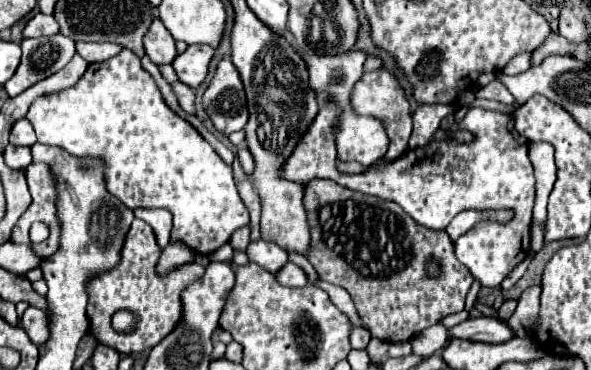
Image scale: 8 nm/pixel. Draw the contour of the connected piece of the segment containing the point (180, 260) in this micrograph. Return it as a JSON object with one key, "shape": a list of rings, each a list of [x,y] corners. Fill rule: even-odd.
{"shape":[[[168,243],[163,249],[157,263],[157,272],[160,276],[171,273],[175,267],[187,265],[195,260],[195,252],[182,243]]]}

